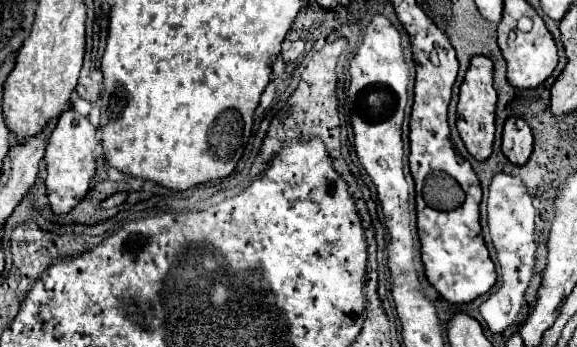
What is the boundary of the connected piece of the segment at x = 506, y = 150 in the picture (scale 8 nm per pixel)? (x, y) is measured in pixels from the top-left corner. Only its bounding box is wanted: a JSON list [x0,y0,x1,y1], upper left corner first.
[503,116,533,166]

